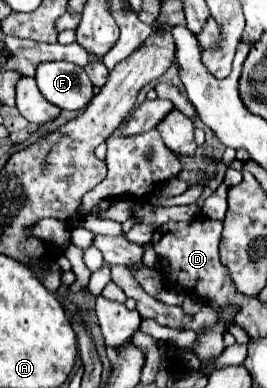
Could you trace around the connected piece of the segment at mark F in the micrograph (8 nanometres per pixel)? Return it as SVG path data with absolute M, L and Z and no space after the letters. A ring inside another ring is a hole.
M43 62L35 80L41 94L63 110L83 110L93 98L93 84L87 72L73 62Z

